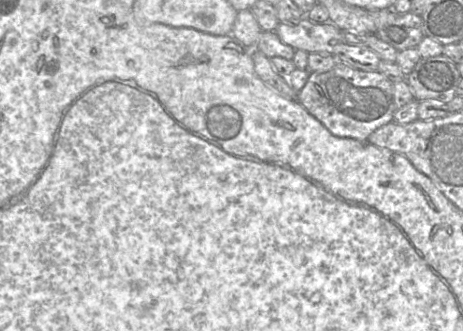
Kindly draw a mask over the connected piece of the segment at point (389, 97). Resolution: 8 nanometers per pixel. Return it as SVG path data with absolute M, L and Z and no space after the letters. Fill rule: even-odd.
M337 63L323 73L310 72L297 100L333 135L367 141L372 132L393 121L396 111L393 82L378 71L363 71Z

